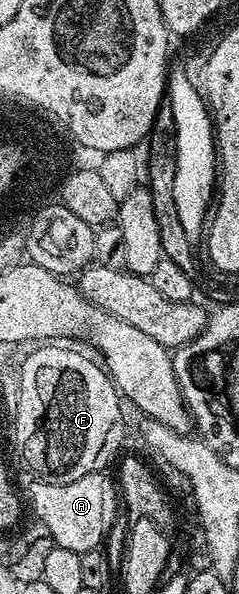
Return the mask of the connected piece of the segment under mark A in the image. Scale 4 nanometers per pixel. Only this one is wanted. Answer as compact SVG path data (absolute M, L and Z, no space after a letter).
M105 471L87 473L79 481L47 483L33 481L29 487L29 503L33 506L33 519L51 529L54 544L72 551L86 551L102 546L105 534L113 527L119 511L119 491L108 479Z

